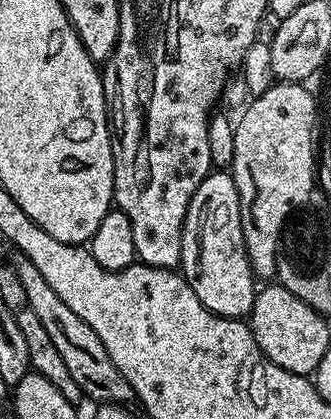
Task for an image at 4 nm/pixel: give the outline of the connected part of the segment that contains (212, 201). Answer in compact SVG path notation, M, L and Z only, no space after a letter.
M212 170L205 181L197 185L197 193L193 193L189 201L181 233L179 267L189 289L197 293L197 301L201 301L207 311L227 319L250 316L257 294L257 280L251 273L243 240L237 185L226 170Z

